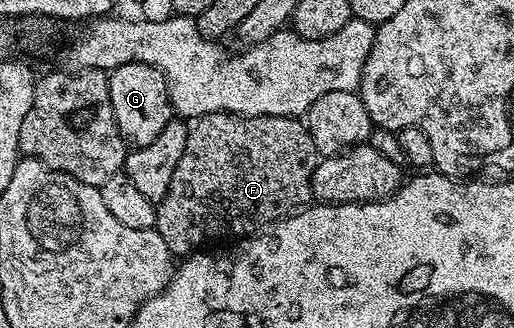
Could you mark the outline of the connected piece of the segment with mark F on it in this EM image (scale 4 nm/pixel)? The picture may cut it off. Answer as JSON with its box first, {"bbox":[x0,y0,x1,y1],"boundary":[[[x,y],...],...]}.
{"bbox":[156,114,320,256],"boundary":[[[206,114],[197,119],[190,126],[188,132],[188,144],[184,144],[184,153],[180,156],[180,164],[176,164],[176,172],[172,172],[172,184],[168,184],[168,192],[164,192],[164,200],[157,203],[158,215],[156,216],[156,229],[160,236],[164,236],[164,244],[168,244],[171,255],[189,256],[201,251],[205,242],[213,238],[230,238],[226,240],[237,240],[267,227],[279,218],[285,218],[305,207],[311,201],[310,181],[312,172],[317,168],[320,155],[316,152],[316,144],[312,144],[310,129],[306,127],[301,117],[289,118],[288,116],[244,116],[243,114]]]}

